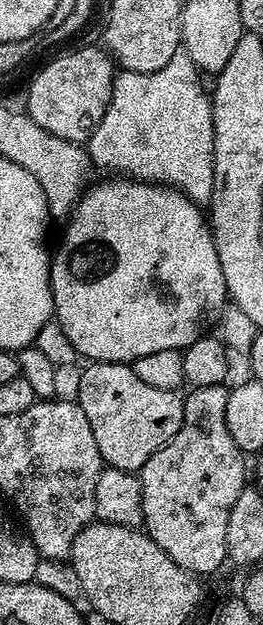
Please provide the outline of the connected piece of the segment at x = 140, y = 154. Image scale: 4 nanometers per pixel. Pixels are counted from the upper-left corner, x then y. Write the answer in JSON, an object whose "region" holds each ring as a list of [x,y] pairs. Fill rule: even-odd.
{"region":[[[180,51],[160,67],[160,71],[137,73],[122,71],[114,78],[112,99],[100,127],[88,142],[90,160],[99,169],[115,169],[126,179],[148,181],[179,189],[195,203],[209,202],[214,195],[214,107],[211,94],[202,86],[203,74],[185,51]]]}

